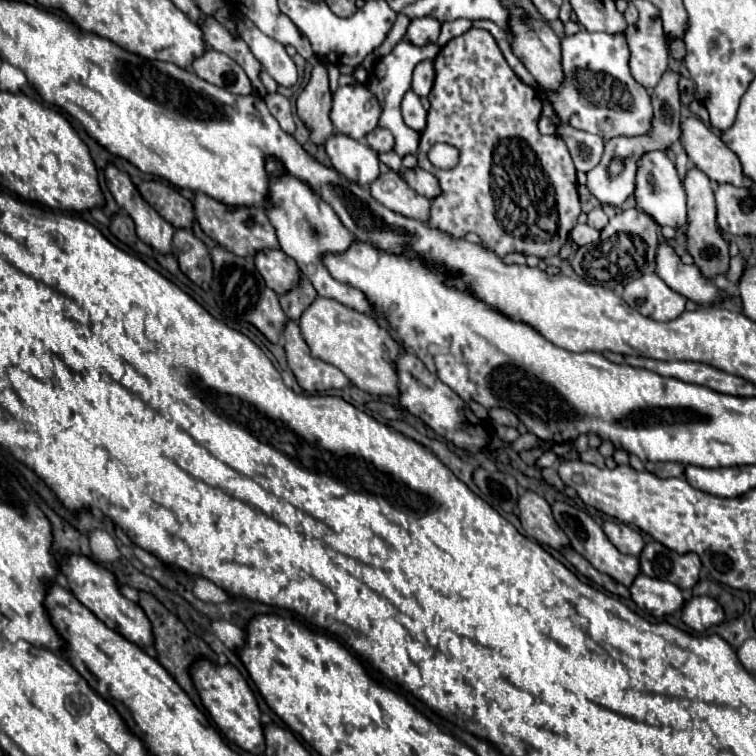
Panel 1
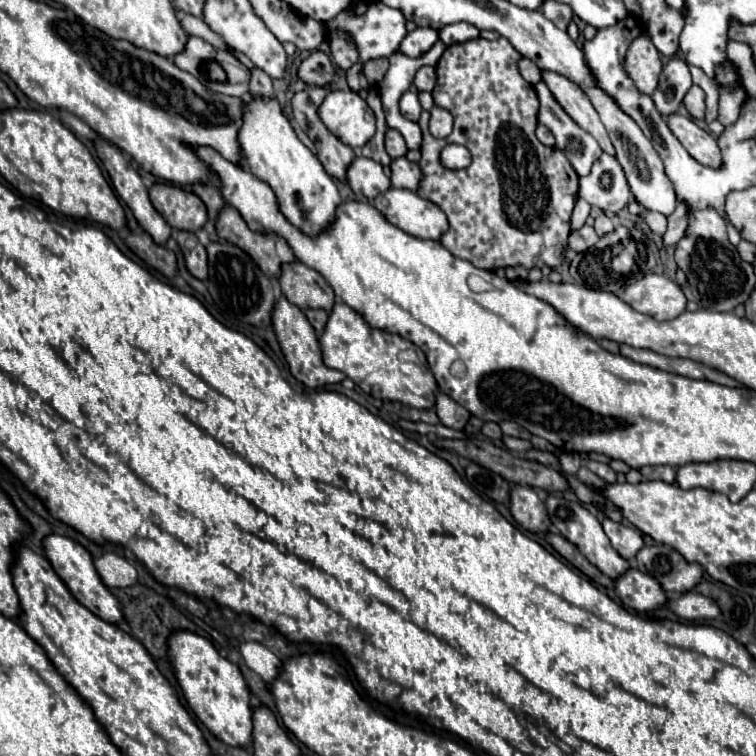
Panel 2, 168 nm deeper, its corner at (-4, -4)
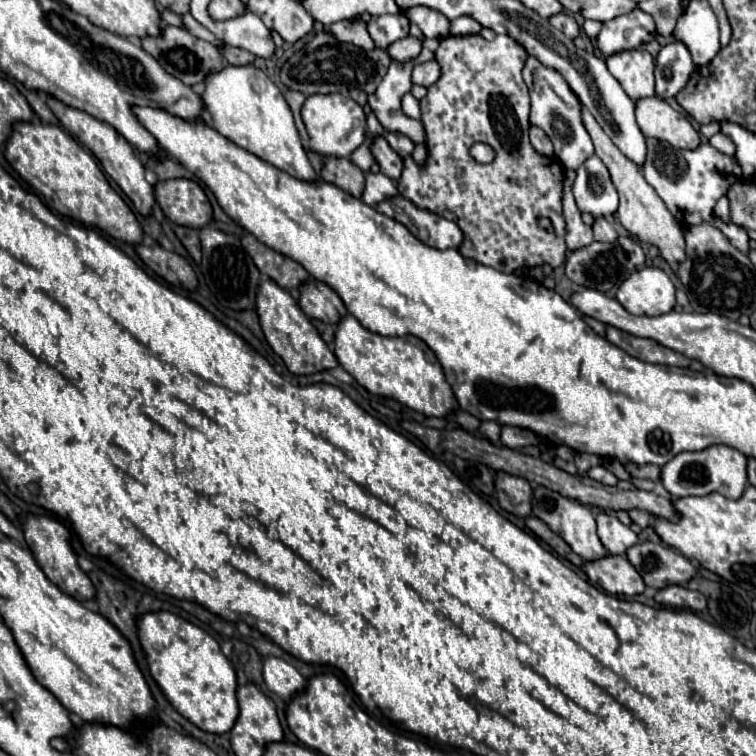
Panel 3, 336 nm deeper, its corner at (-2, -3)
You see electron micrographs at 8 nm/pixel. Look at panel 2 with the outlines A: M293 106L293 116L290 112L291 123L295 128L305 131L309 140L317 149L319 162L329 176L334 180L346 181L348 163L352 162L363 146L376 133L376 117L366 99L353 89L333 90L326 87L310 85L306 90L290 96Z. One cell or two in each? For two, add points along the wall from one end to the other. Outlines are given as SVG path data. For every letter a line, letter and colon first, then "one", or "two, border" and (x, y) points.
A: two, border (329, 90), (318, 106), (318, 116), (332, 133), (357, 153)

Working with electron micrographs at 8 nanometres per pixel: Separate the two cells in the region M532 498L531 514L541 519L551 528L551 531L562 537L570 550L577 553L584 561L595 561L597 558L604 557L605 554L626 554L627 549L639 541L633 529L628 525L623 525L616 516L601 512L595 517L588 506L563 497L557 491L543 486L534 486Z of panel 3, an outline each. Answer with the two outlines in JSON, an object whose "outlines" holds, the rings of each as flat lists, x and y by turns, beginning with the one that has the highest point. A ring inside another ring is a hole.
{"outlines":[[[543,486,532,488,532,498,531,514,541,519,551,528,551,531,562,537,563,541,569,545,570,550,577,553,584,561,595,561,595,559,605,556,605,547,597,535,596,517,593,516,588,506,568,499,568,497,563,497,557,491]],[[607,512,596,515,596,530,606,554,626,554,627,549,639,541,630,526,623,525,616,516,608,515]]]}

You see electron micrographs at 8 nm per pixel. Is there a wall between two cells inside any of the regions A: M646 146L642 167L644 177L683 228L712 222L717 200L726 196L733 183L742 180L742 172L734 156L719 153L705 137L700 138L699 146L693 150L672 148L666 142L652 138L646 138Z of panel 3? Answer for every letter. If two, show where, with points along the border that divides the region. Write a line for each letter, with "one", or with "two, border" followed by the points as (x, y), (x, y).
A: one

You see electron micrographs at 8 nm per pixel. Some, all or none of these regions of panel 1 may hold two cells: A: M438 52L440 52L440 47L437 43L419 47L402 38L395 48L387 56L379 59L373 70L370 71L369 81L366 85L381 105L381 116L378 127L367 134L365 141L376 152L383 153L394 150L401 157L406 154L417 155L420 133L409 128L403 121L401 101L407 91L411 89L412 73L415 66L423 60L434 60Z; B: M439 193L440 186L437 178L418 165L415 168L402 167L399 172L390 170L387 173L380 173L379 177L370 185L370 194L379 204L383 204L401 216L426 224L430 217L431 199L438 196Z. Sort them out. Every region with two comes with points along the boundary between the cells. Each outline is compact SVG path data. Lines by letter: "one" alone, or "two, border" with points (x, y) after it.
A: two, border (378, 127), (385, 127), (393, 136), (394, 149)
B: two, border (399, 172), (400, 177), (412, 189), (430, 199)

